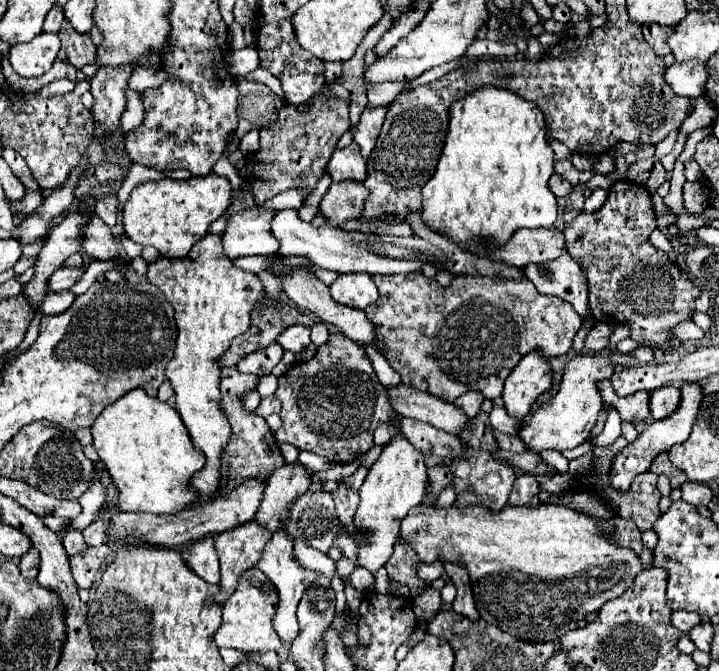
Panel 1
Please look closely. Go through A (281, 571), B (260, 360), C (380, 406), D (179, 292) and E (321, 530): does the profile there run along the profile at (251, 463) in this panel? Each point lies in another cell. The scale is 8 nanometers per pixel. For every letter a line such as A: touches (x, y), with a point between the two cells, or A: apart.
A: apart
B: touches (247, 372)
C: touches (275, 439)
D: touches (230, 429)
E: apart

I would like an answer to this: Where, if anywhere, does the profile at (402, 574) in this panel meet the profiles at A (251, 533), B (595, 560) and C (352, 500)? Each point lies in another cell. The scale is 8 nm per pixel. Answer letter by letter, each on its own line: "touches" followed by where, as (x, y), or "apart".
A: apart
B: touches (412, 547)
C: apart

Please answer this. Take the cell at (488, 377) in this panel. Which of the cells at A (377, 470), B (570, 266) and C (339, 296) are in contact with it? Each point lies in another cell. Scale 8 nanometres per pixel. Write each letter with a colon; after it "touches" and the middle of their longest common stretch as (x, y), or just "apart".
A: apart
B: touches (553, 296)
C: touches (377, 290)

